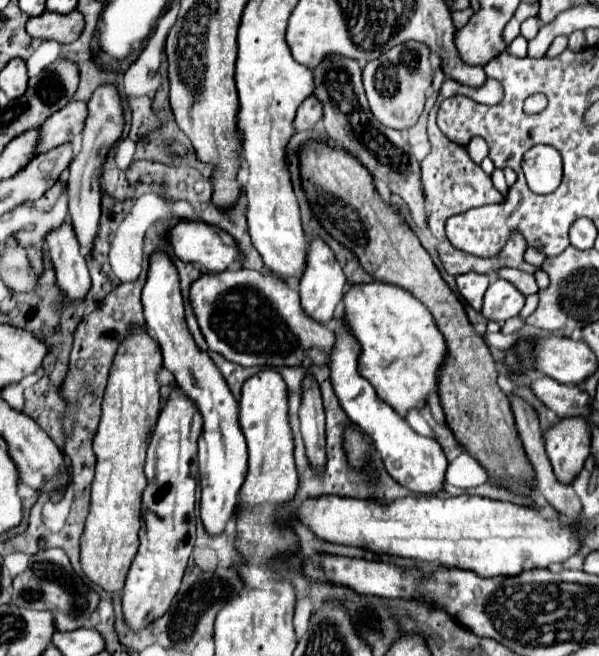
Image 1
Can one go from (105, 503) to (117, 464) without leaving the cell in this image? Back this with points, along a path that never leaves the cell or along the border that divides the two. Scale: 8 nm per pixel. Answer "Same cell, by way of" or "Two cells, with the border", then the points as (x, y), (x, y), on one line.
Same cell, by way of (108, 504)

